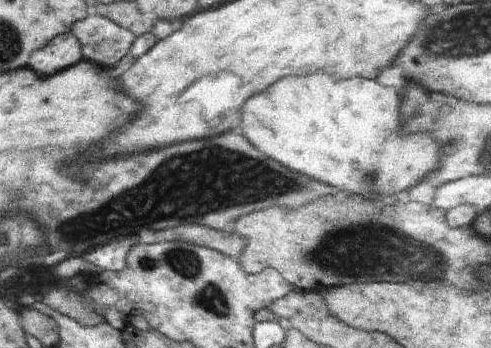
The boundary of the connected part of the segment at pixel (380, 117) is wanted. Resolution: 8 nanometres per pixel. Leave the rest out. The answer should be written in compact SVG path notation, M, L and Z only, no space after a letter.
M287 75L275 81L267 91L255 93L243 103L241 109L241 133L261 153L275 159L283 167L297 173L315 175L329 181L341 191L353 191L353 195L397 195L415 187L425 175L435 173L439 159L439 143L429 135L417 133L409 137L399 135L399 95L393 87L371 79L335 79L329 75Z

